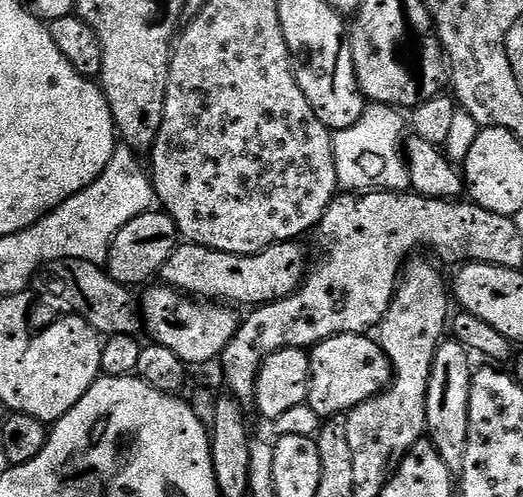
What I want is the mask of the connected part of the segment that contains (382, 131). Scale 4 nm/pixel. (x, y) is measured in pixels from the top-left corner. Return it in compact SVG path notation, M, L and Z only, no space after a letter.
M370 103L360 119L352 123L352 127L339 129L333 134L338 184L343 190L364 193L410 189L410 176L404 156L402 117L398 113L401 112L397 108Z

